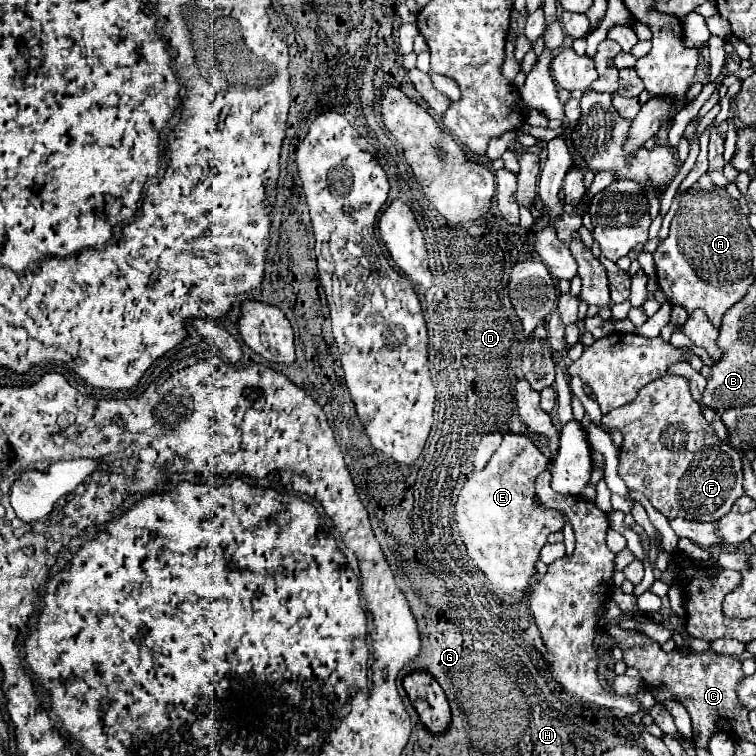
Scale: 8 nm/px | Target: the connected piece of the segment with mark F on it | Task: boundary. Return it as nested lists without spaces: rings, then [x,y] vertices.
[[[663,376],[647,384],[647,388],[639,392],[635,404],[627,404],[627,408],[609,412],[607,416],[603,416],[603,424],[623,432],[623,444],[619,448],[619,478],[627,484],[627,488],[643,494],[651,502],[651,506],[665,518],[715,522],[731,510],[737,498],[743,496],[741,456],[731,446],[719,444],[719,440],[715,440],[711,424],[705,422],[701,406],[689,392],[687,378]]]

